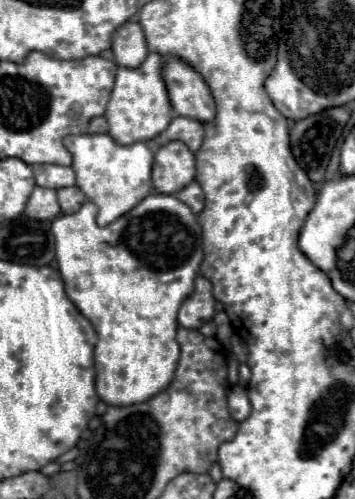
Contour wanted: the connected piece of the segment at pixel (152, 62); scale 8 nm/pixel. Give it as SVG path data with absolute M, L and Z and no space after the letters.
M150 53L146 61L136 69L118 67L116 83L104 113L104 117L108 119L110 135L112 139L116 139L116 143L132 145L136 141L150 141L160 133L164 133L170 121L174 119L174 109L170 105L168 89L162 77L164 67L166 67L166 61L158 53Z

